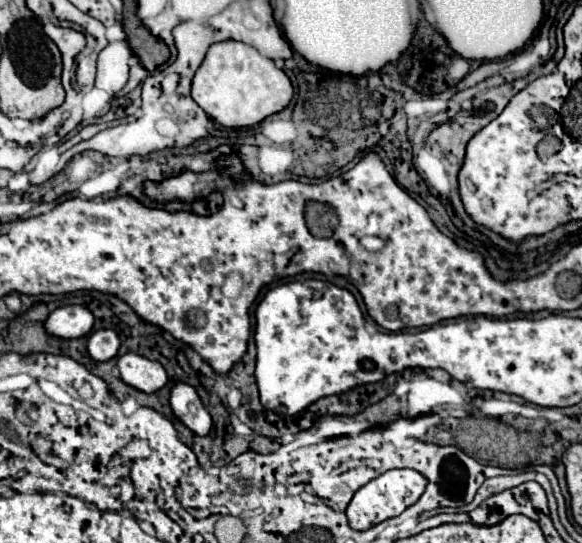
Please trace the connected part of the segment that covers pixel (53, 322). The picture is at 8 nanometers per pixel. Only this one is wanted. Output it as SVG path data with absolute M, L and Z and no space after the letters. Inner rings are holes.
M61 306L45 320L45 332L63 340L85 336L93 326L93 314L85 306Z

